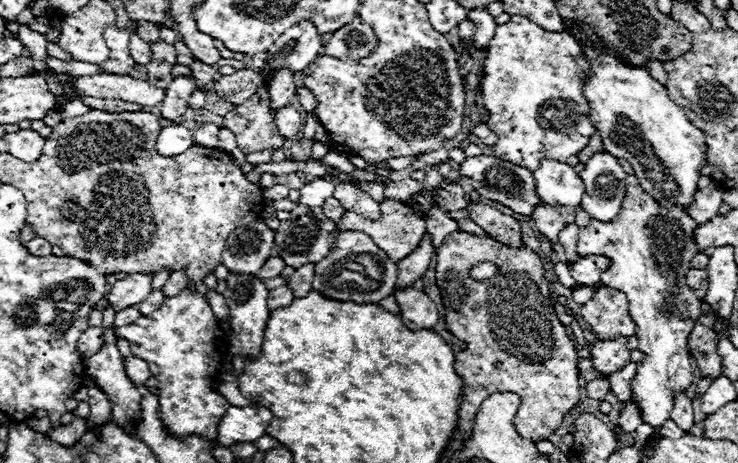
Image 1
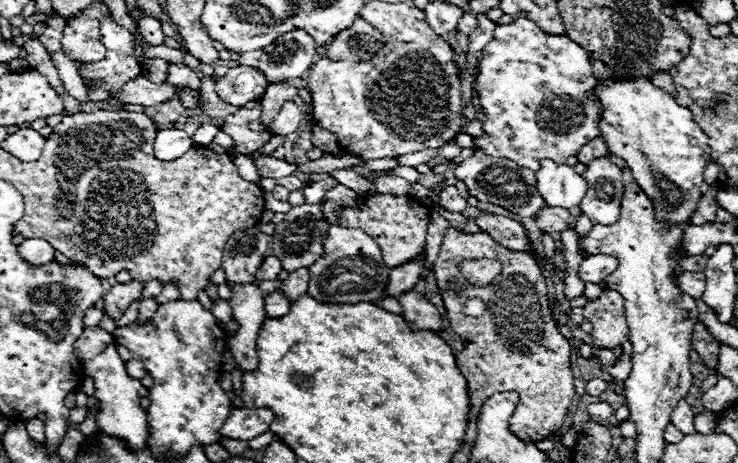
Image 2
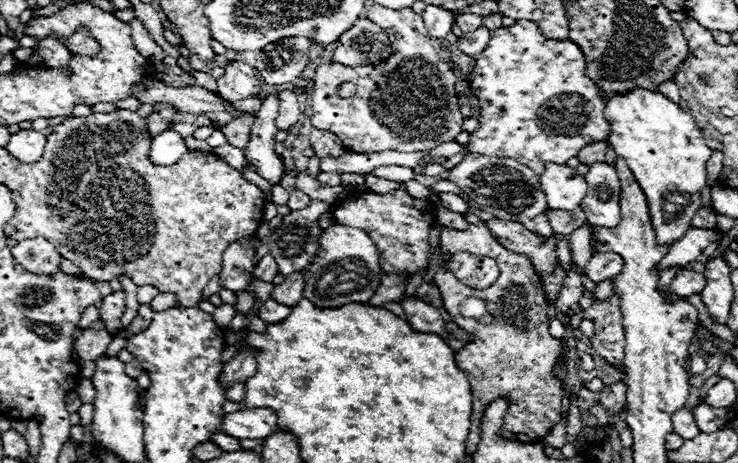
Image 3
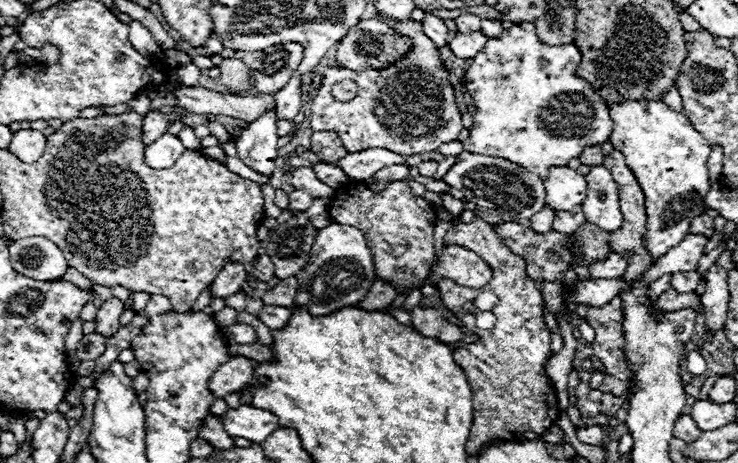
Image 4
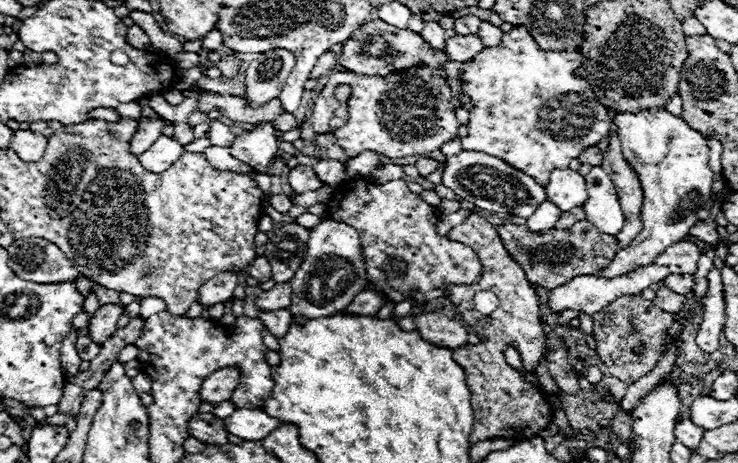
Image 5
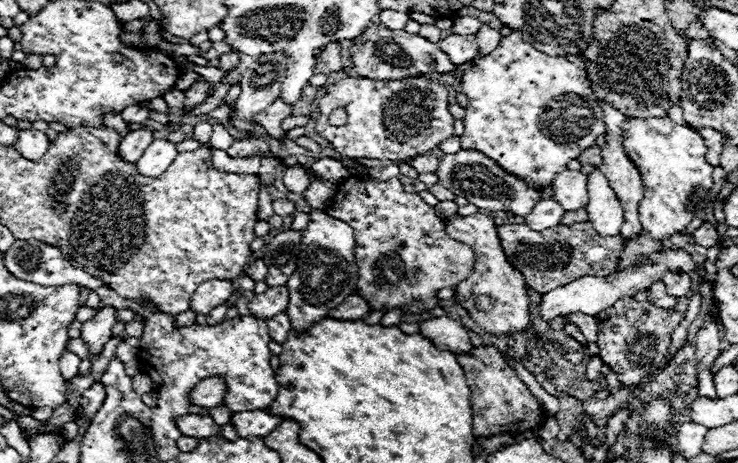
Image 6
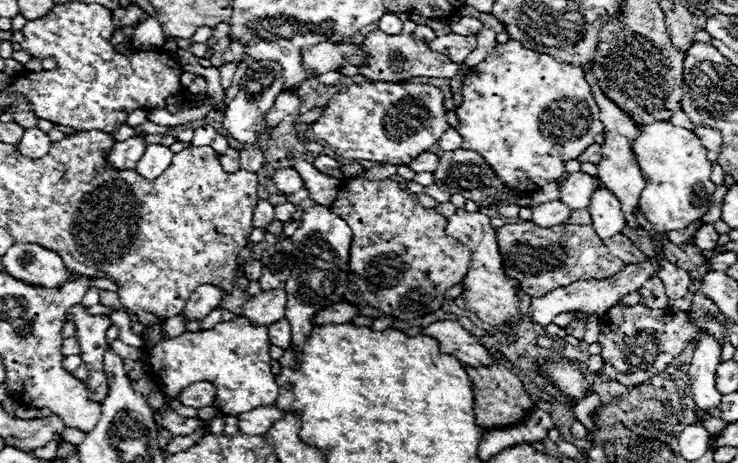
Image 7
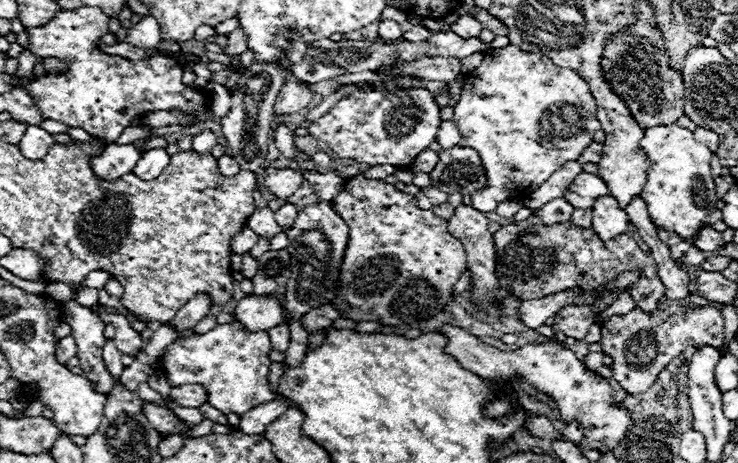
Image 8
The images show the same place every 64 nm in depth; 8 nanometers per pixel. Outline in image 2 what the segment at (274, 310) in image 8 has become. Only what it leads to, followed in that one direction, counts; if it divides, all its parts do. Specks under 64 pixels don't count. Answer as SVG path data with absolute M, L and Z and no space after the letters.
M298 268L296 272L290 272L290 274L288 274L288 278L280 284L278 290L280 290L290 302L294 302L294 300L300 298L302 294L306 294L306 290L308 290L308 280L310 280L308 268Z

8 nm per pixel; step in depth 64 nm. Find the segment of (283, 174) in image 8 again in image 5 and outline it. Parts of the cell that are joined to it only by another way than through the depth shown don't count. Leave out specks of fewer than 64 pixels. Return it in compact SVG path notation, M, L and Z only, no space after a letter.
M310 166L292 168L288 172L288 184L296 194L306 192L306 190L318 190L322 186L322 182L318 180L318 176L314 174L314 170Z

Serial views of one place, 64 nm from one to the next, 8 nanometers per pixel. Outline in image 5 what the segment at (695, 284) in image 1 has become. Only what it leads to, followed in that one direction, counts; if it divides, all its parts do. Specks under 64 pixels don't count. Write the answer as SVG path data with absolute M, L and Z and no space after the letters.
M671 274L670 276L666 276L664 284L666 284L668 290L686 296L686 294L692 292L692 288L694 288L695 285L695 279L692 274L679 274L679 276Z

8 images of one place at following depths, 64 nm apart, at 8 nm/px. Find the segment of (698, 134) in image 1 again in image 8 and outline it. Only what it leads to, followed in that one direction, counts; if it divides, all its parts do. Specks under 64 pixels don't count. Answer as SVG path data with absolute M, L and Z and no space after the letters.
M678 124L646 128L640 148L652 162L648 168L648 182L640 194L646 202L652 222L668 232L676 232L684 240L694 238L706 226L704 220L718 202L710 170L712 152L704 144L696 142L690 130Z

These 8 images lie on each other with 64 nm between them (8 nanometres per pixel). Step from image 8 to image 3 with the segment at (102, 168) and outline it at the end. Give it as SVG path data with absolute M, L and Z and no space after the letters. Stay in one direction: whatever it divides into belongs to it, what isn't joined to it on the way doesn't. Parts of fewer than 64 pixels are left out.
M152 112L146 122L148 122L148 132L150 132L152 138L154 138L158 132L164 132L164 130L168 128L168 122L166 122L158 112Z

